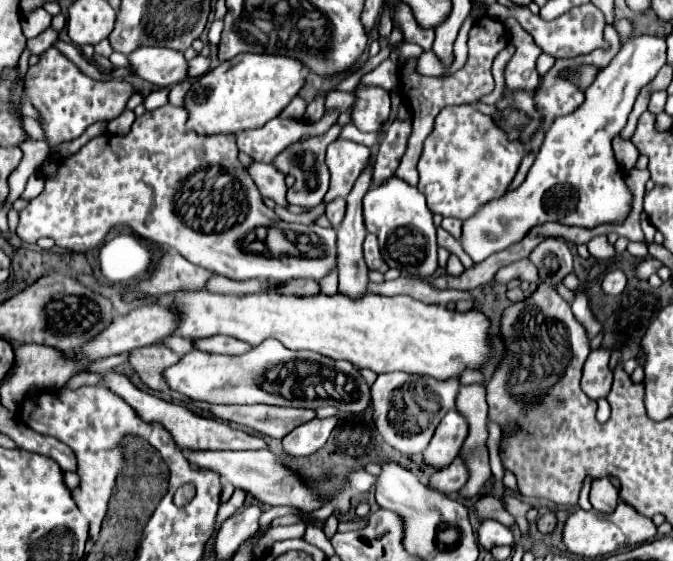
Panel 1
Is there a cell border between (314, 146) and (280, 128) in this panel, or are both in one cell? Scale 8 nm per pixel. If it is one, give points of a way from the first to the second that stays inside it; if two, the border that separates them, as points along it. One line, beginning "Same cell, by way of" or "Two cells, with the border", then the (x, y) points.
Two cells, with the border (272, 164), (272, 161), (276, 158), (276, 155), (279, 155), (285, 148), (288, 148), (292, 143), (301, 140)

